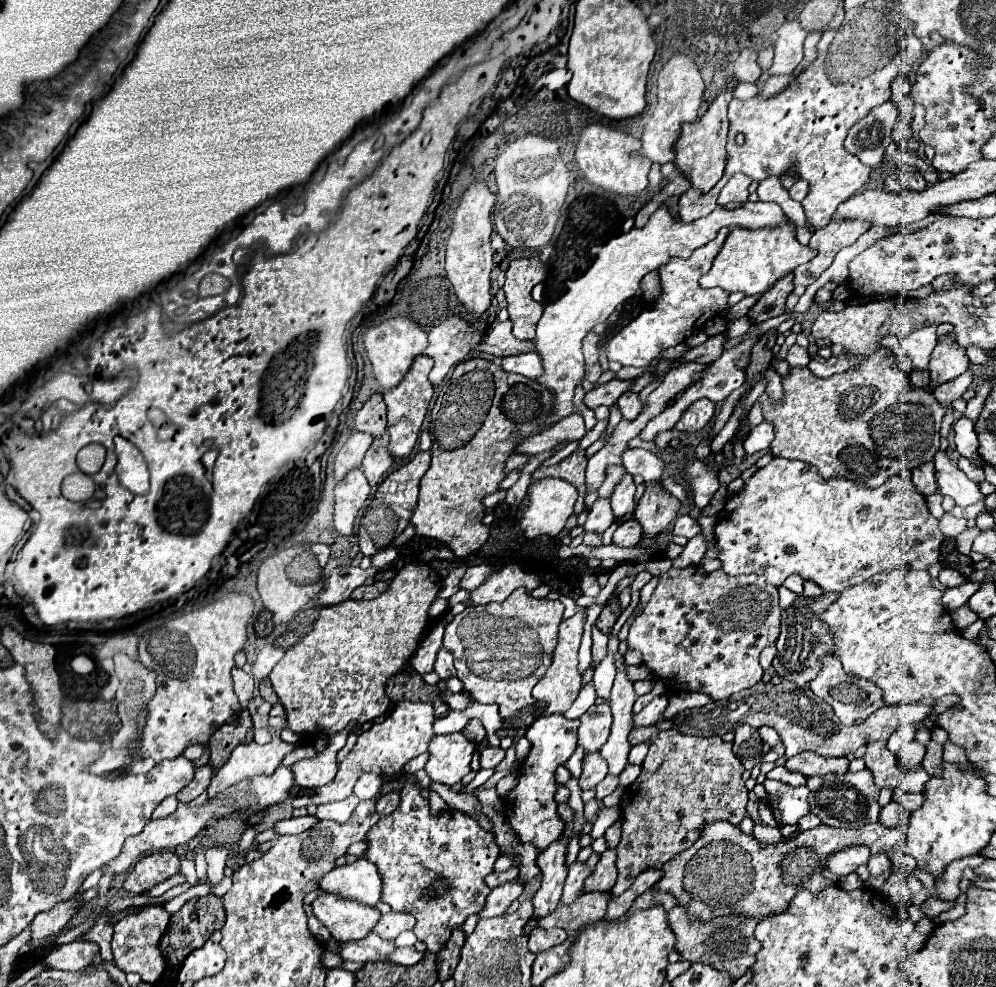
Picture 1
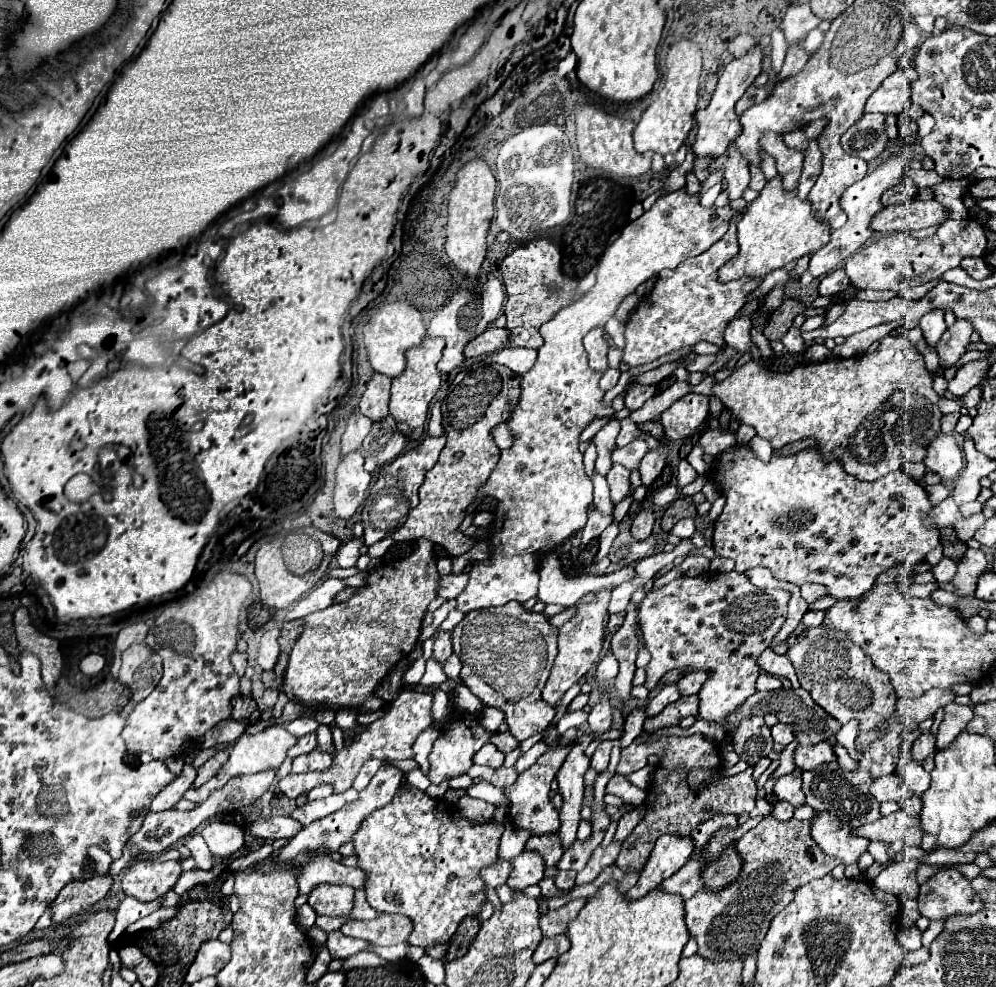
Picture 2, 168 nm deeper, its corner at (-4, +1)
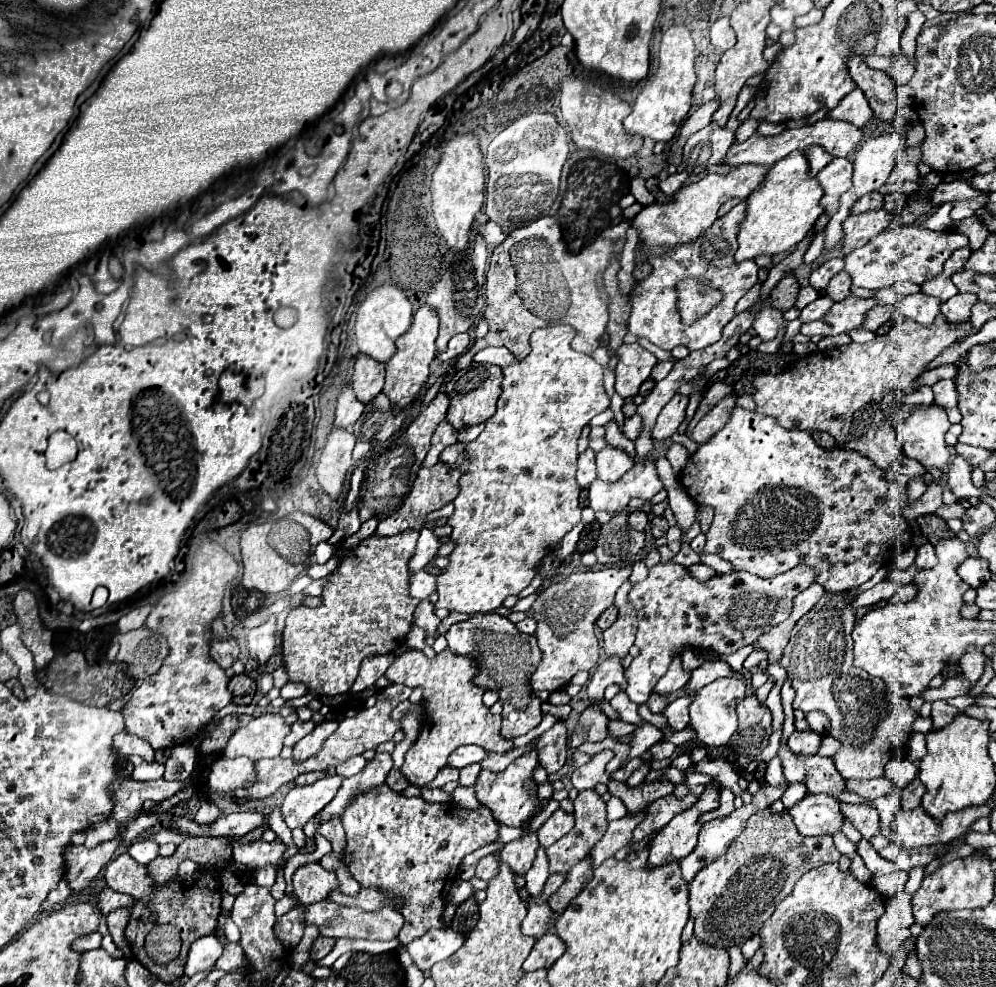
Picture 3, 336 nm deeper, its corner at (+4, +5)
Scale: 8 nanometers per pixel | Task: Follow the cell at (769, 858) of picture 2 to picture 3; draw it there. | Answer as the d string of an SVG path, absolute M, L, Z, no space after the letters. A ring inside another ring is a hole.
M763 809L753 813L745 831L731 843L729 851L699 871L689 883L689 913L695 921L697 939L721 949L743 945L759 933L761 923L765 923L777 903L791 893L803 873L823 863L839 861L839 857L841 853L831 837L799 835L789 811L773 813L771 809Z

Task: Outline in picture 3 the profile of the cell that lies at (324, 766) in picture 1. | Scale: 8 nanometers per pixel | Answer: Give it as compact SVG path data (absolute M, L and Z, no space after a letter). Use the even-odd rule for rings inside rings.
M323 721L321 725L317 725L309 735L305 735L295 747L293 747L293 761L295 763L303 763L309 757L317 755L317 751L321 751L323 741L333 735L337 729L337 721Z

